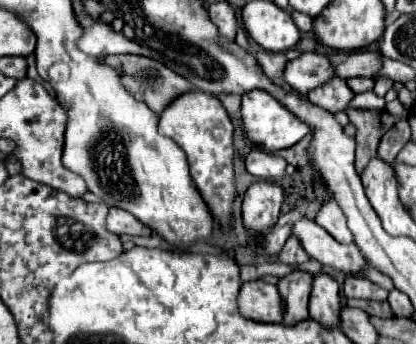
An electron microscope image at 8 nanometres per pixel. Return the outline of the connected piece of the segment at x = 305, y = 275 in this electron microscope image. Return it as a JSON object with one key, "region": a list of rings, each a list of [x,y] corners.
{"region":[[[295,270],[289,276],[279,280],[279,284],[277,284],[279,296],[285,304],[283,324],[293,326],[293,324],[309,318],[307,302],[309,302],[309,292],[311,292],[311,280],[313,280],[313,276],[309,272],[299,272],[299,270]]]}

